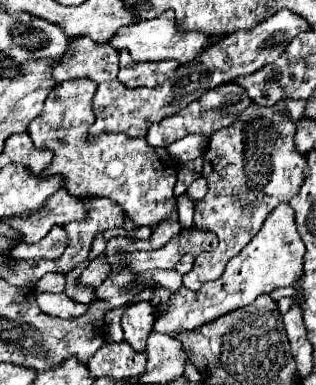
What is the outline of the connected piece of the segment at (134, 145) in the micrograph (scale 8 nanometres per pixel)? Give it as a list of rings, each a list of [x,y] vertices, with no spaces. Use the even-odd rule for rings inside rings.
[[[71,79],[55,85],[53,93],[47,97],[43,111],[29,123],[27,133],[31,135],[37,149],[53,151],[53,161],[47,169],[39,173],[39,177],[63,177],[63,189],[73,197],[109,197],[119,203],[125,215],[135,221],[135,225],[149,225],[155,227],[159,221],[167,219],[175,209],[173,187],[177,181],[177,167],[165,149],[151,149],[145,139],[133,139],[125,133],[101,133],[97,137],[87,135],[87,127],[95,121],[95,113],[91,109],[91,99],[97,91],[97,83],[89,79]]]

